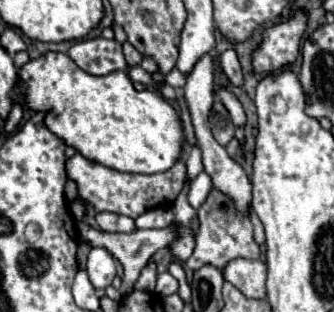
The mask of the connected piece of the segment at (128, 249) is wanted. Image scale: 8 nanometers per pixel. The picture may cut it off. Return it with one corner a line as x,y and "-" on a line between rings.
76,222
76,228
78,228
78,234
80,234
80,240
90,244
90,246
100,246
100,248
106,248
122,266
124,266
124,278
122,278
122,286
120,286
120,294
126,296
134,290
134,284
142,272
142,268
148,264
148,260
160,250
160,248
166,248
174,238
176,238
176,226
168,226
168,228
162,228
162,230
134,230
130,234
116,234
116,232
100,232
92,226
88,226
86,222

